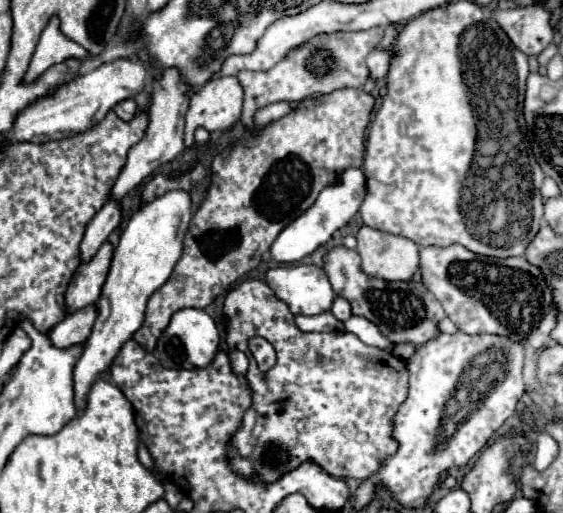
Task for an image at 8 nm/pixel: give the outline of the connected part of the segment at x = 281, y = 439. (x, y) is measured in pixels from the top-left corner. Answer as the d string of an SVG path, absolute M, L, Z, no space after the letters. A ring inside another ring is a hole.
M257 278L243 280L239 286L229 290L223 312L229 320L227 344L229 348L247 354L247 380L255 392L253 404L243 416L241 430L237 430L229 442L229 462L239 476L259 476L263 482L275 482L279 474L285 474L287 470L299 466L299 462L311 458L335 478L365 480L375 474L391 454L397 452L399 442L391 434L395 428L395 414L407 398L409 374L403 360L389 352L375 350L373 346L359 342L359 338L347 332L301 332L287 304L275 298L273 290ZM255 336L269 340L277 352L277 364L267 374L259 372L257 362L249 350L249 340Z

